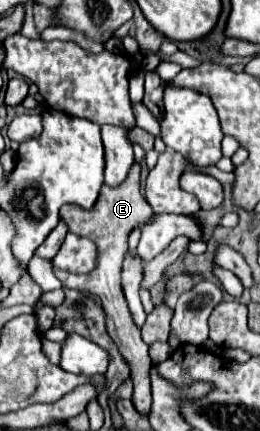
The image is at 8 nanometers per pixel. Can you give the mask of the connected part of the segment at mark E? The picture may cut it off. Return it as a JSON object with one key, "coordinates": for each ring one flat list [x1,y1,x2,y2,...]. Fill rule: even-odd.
{"coordinates":[[135,163,131,167,131,173,127,175,127,181,123,181,123,185,119,185,119,189,111,189,111,187,103,185,101,195,99,195,99,205,91,213,87,213,85,209,79,209,75,205,63,205,61,219,67,223,67,227,69,229,87,229,87,239,91,239,99,247,99,265,89,275,72,275,56,266,53,266,53,271,64,288,87,291,87,293,97,295,103,301,107,333,113,339,113,343,119,347,121,357,129,363,129,369,131,369,133,407,141,415,149,415,149,411,151,411,151,385,149,385,151,359,147,353,147,345,141,339,141,331,131,321,131,315,129,315,129,309,127,309,127,303,125,303,125,297,121,291,121,263,127,253,127,237,133,229,147,223,149,217,153,215,153,209,149,207,149,203,143,199,143,195,139,191,139,173,141,173,141,167,139,167,139,163]]}

